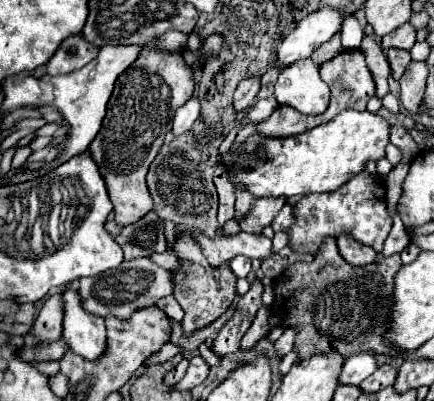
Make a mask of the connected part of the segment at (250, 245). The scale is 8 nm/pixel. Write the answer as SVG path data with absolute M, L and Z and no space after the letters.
M177 224L175 226L175 236L189 234L199 248L203 250L203 256L209 260L209 266L213 268L215 280L219 280L219 268L227 262L231 262L235 256L247 256L247 258L269 258L273 256L271 252L271 240L261 236L261 234L247 234L247 232L237 232L221 238L209 238L201 230L187 226L187 224Z

